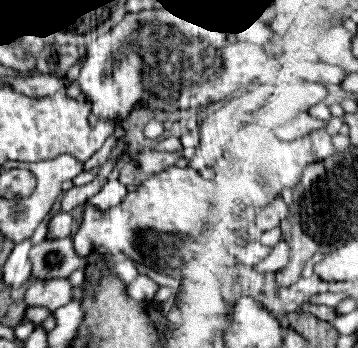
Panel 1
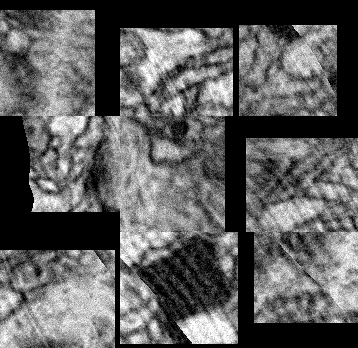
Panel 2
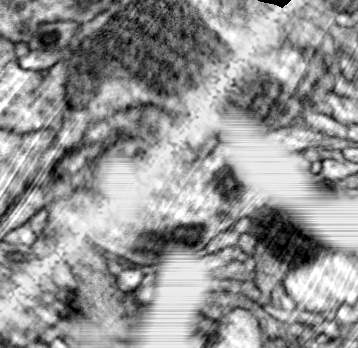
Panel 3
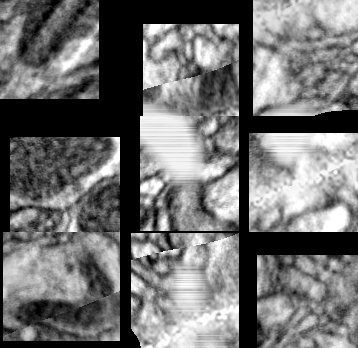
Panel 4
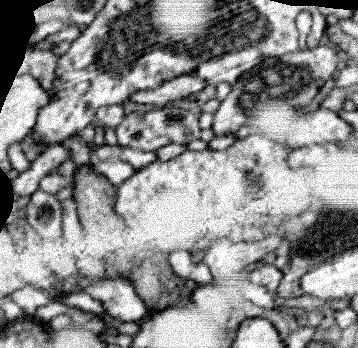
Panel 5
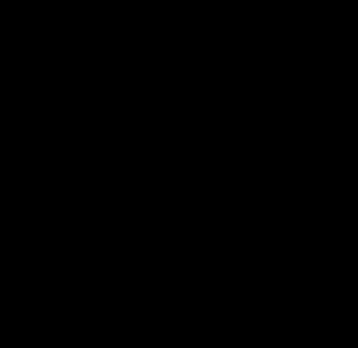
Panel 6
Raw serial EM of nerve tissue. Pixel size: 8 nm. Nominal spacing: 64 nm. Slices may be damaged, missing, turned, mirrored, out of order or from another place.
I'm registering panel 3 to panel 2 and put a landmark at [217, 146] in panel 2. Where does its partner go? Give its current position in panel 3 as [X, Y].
[95, 40]

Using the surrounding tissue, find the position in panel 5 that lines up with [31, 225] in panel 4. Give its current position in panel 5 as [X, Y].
[182, 97]

